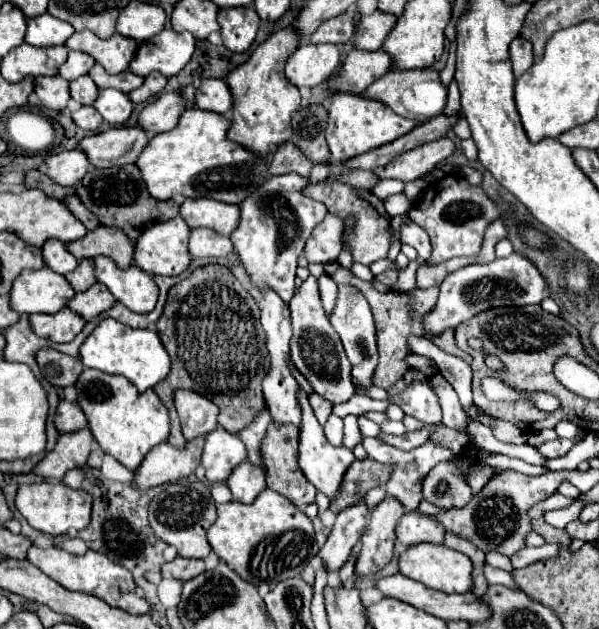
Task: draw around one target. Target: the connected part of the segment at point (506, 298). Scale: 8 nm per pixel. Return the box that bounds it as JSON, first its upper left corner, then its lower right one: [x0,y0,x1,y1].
[422,253,550,335]

